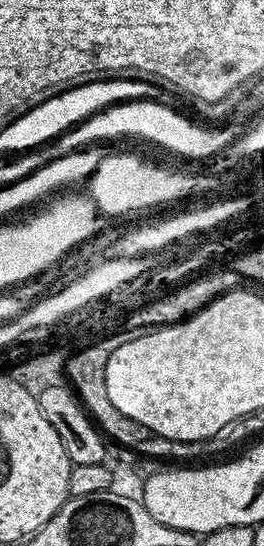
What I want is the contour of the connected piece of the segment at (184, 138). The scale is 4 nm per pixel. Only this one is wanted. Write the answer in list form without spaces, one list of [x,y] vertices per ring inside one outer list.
[[[148,99],[127,100],[124,103],[114,104],[113,107],[103,108],[91,114],[89,119],[77,124],[73,130],[59,134],[57,142],[54,144],[52,157],[65,158],[82,141],[112,137],[121,131],[150,136],[157,142],[165,143],[166,146],[175,147],[175,150],[185,151],[191,155],[209,154],[218,150],[218,147],[221,146],[221,135],[214,131],[210,133],[208,130],[190,123],[184,116],[176,112],[175,108],[166,107]]]

